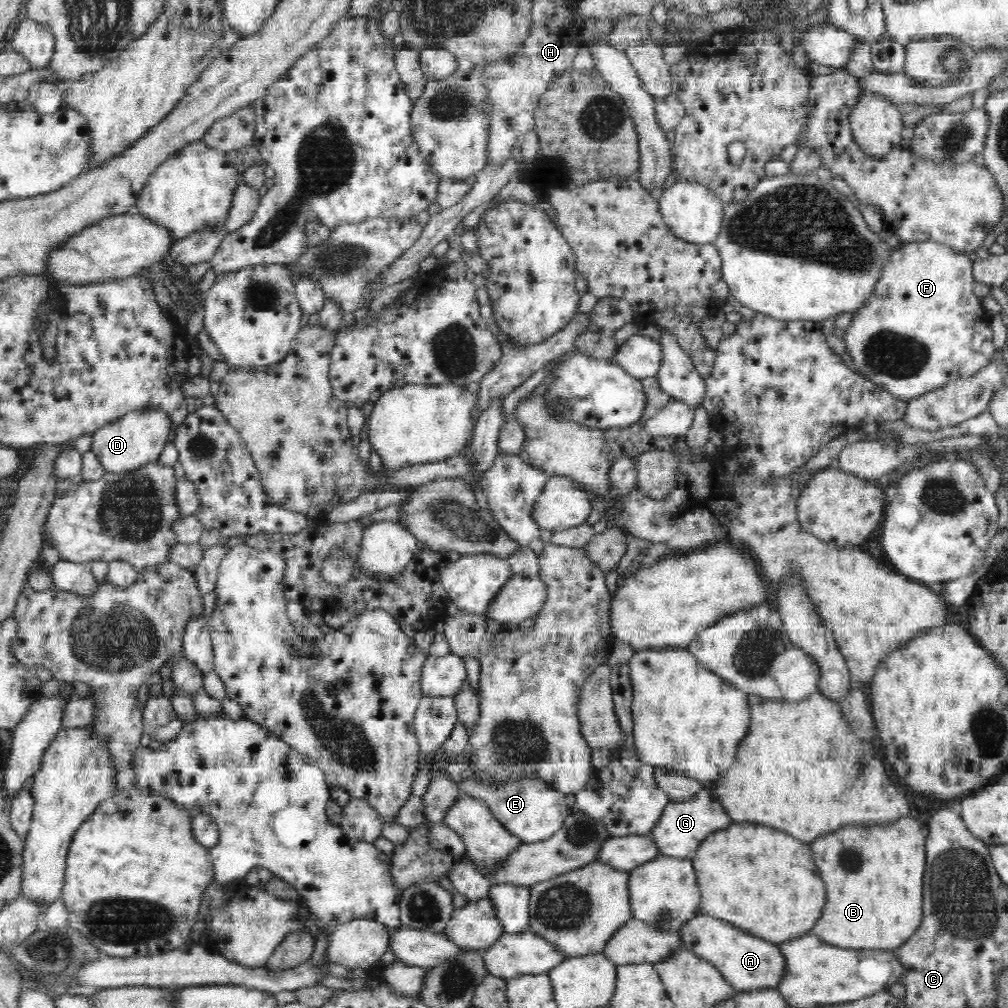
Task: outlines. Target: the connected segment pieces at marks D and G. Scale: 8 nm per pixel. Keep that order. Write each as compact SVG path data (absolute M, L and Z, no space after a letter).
M146 408L145 410L129 411L122 418L108 422L106 426L96 430L91 442L91 451L97 456L106 473L112 474L139 471L148 462L154 462L171 432L171 415L159 408Z
M705 785L696 796L684 802L670 801L659 816L656 826L651 828L650 837L658 846L659 855L674 858L691 859L702 841L711 833L720 828L730 826L732 820L728 818L726 810L714 797L712 786Z

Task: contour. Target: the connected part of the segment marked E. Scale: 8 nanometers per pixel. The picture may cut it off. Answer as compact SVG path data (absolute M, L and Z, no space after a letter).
M518 778L512 782L497 783L492 786L475 780L457 780L461 795L468 795L484 801L506 831L520 838L522 844L532 844L550 838L565 823L570 812L566 795L540 778Z

